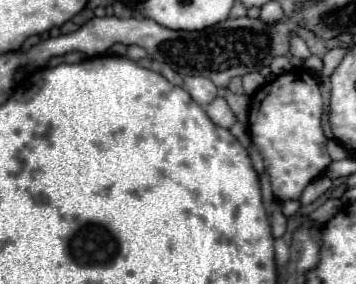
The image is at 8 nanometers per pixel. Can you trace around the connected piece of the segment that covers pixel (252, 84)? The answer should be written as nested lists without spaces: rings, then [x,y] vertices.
[[[250,72],[250,74],[246,74],[242,80],[244,80],[244,92],[246,92],[248,96],[252,96],[254,92],[258,92],[258,90],[264,86],[264,82],[266,82],[260,72]]]

